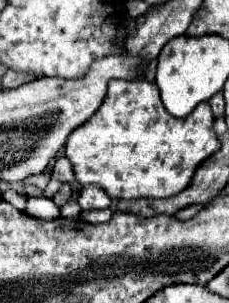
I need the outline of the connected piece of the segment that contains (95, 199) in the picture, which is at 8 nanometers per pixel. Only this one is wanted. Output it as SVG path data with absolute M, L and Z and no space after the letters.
M83 187L79 193L79 205L83 211L93 211L93 209L107 209L111 205L109 195L101 187Z

